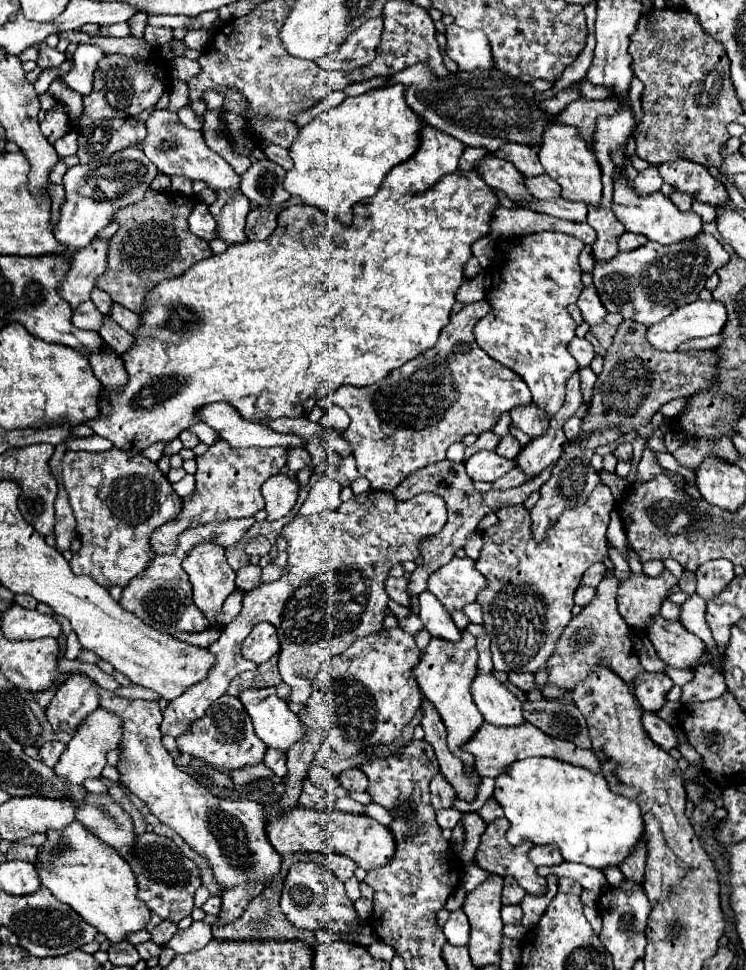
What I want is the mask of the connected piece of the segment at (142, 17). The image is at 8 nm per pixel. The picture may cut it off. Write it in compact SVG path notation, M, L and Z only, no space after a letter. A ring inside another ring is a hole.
M136 12L136 14L130 18L128 24L130 24L130 28L132 28L132 36L142 38L142 36L144 36L144 28L148 26L148 14Z

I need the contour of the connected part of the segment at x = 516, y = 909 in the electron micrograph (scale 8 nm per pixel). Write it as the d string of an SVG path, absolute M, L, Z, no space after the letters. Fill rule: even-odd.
M502 906L502 920L504 924L520 924L522 908L520 906Z

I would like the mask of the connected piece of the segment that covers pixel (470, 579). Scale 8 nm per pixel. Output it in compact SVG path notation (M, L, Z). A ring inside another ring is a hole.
M468 556L452 558L428 578L428 590L444 604L448 612L462 610L466 604L476 602L478 592L486 586L488 580L476 570L476 560Z

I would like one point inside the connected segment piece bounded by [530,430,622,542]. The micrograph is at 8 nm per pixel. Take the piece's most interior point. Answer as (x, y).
(573, 479)

